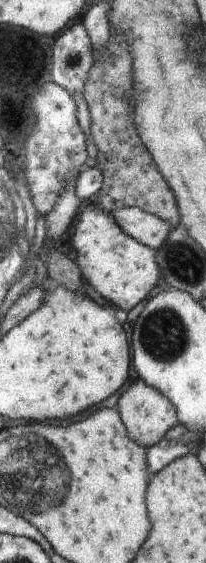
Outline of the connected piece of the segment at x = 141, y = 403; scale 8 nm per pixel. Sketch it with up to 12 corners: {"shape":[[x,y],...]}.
{"shape":[[138,381],[117,408],[146,448],[182,424],[174,401]]}

